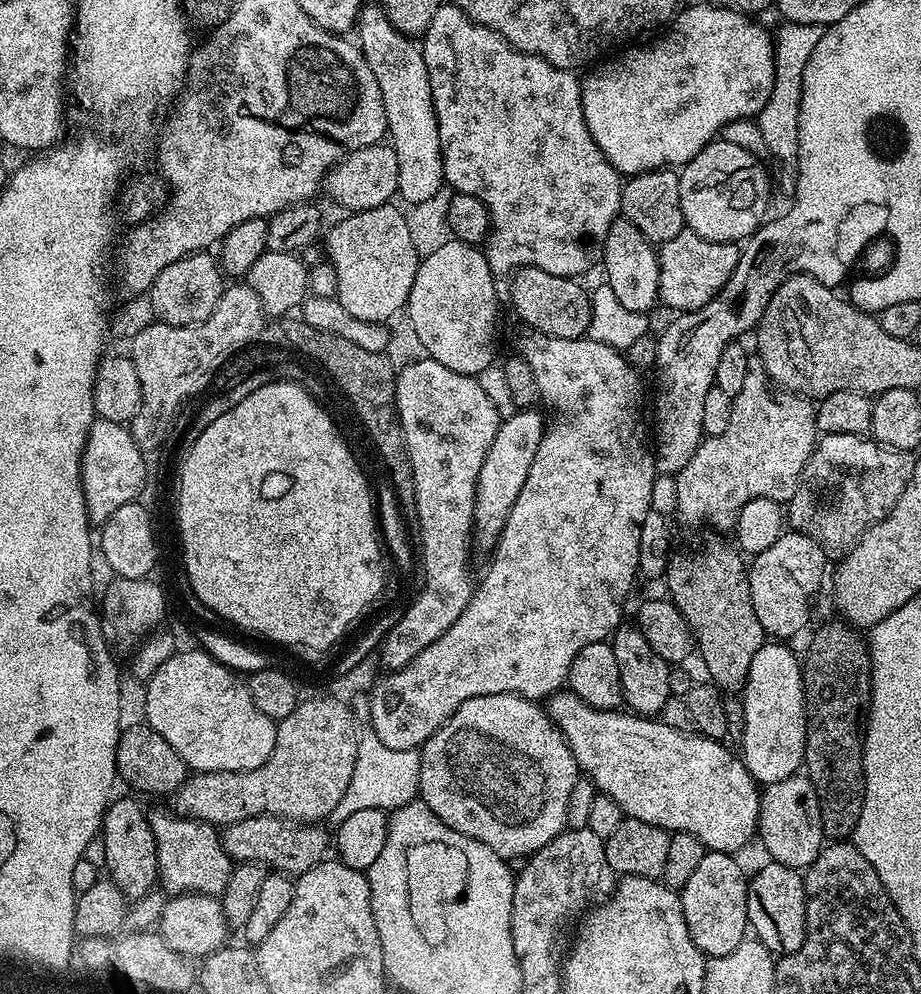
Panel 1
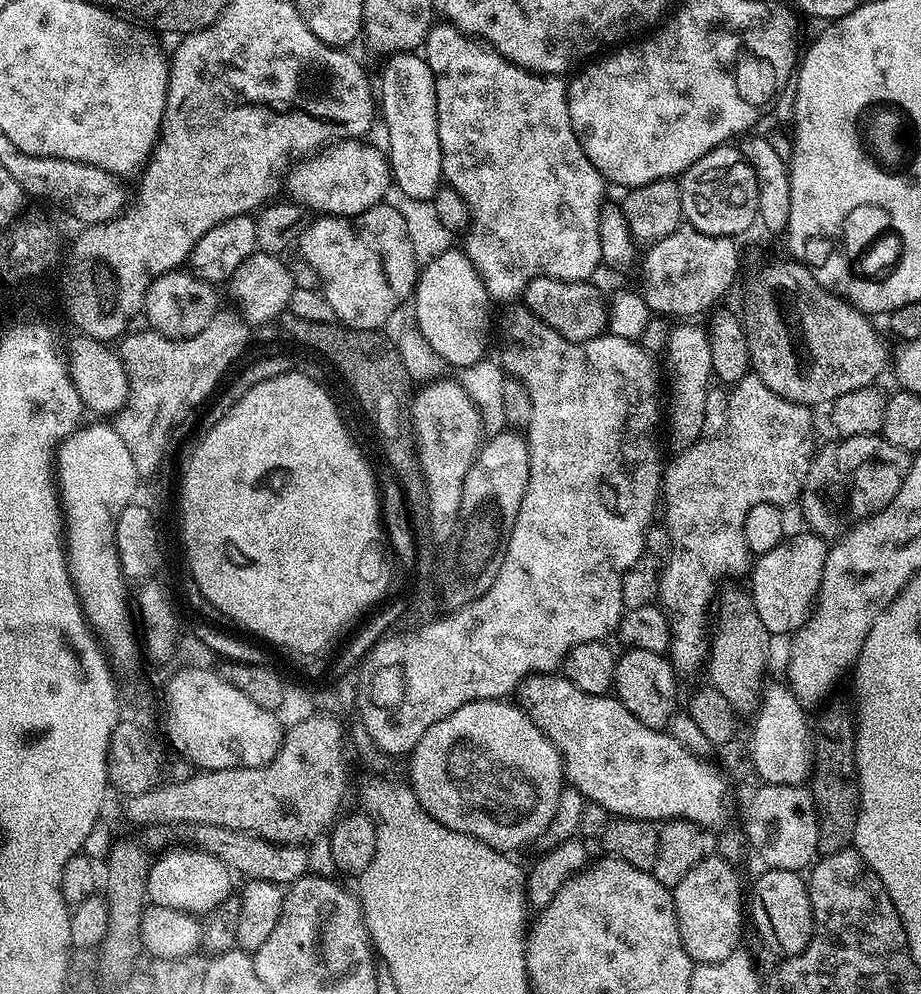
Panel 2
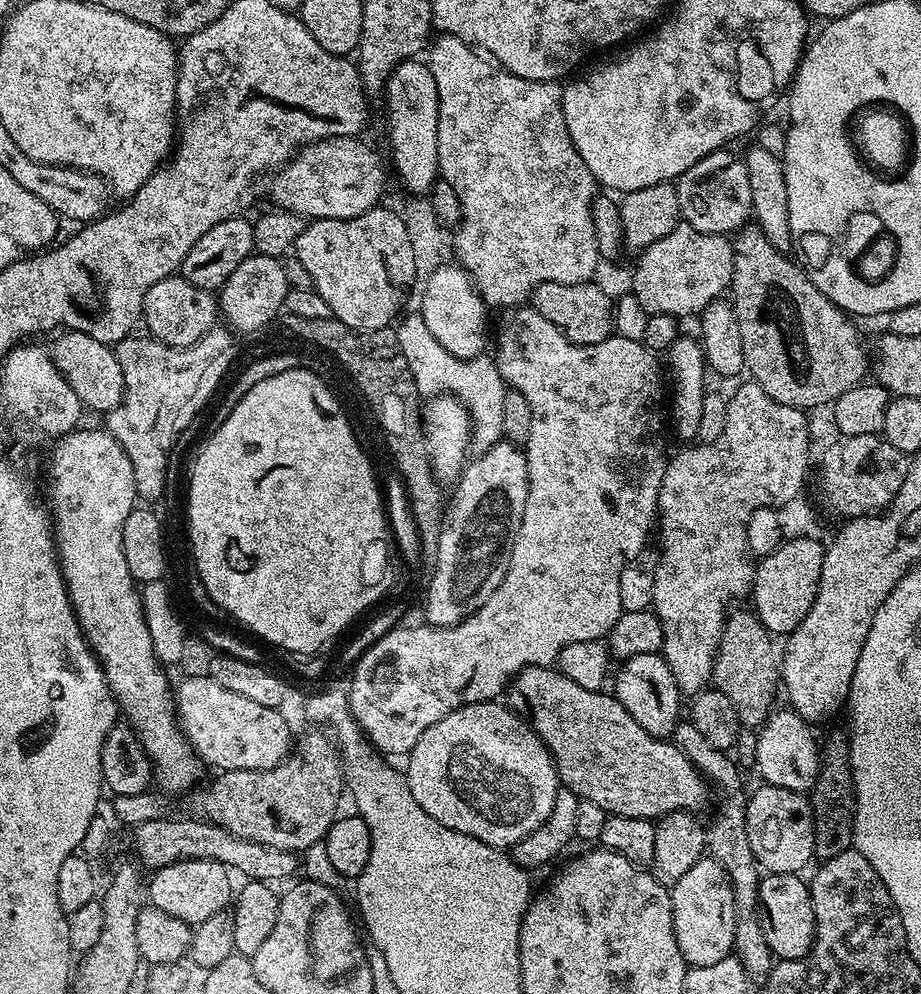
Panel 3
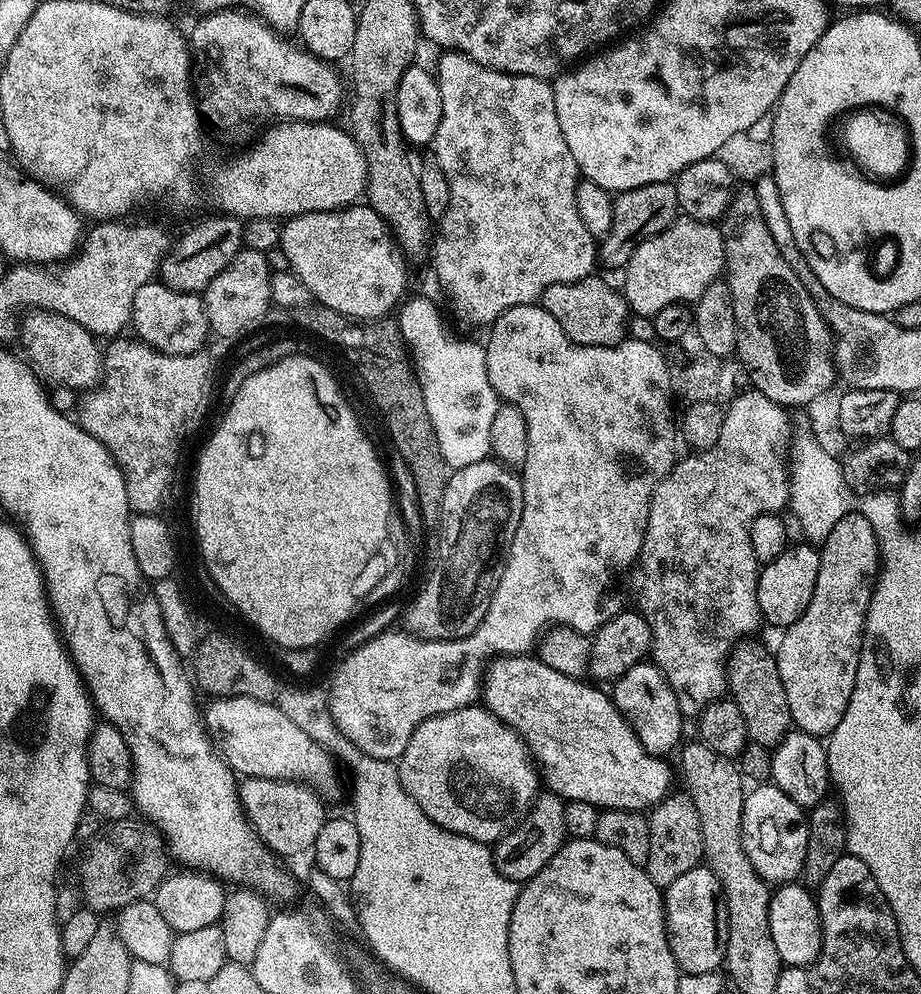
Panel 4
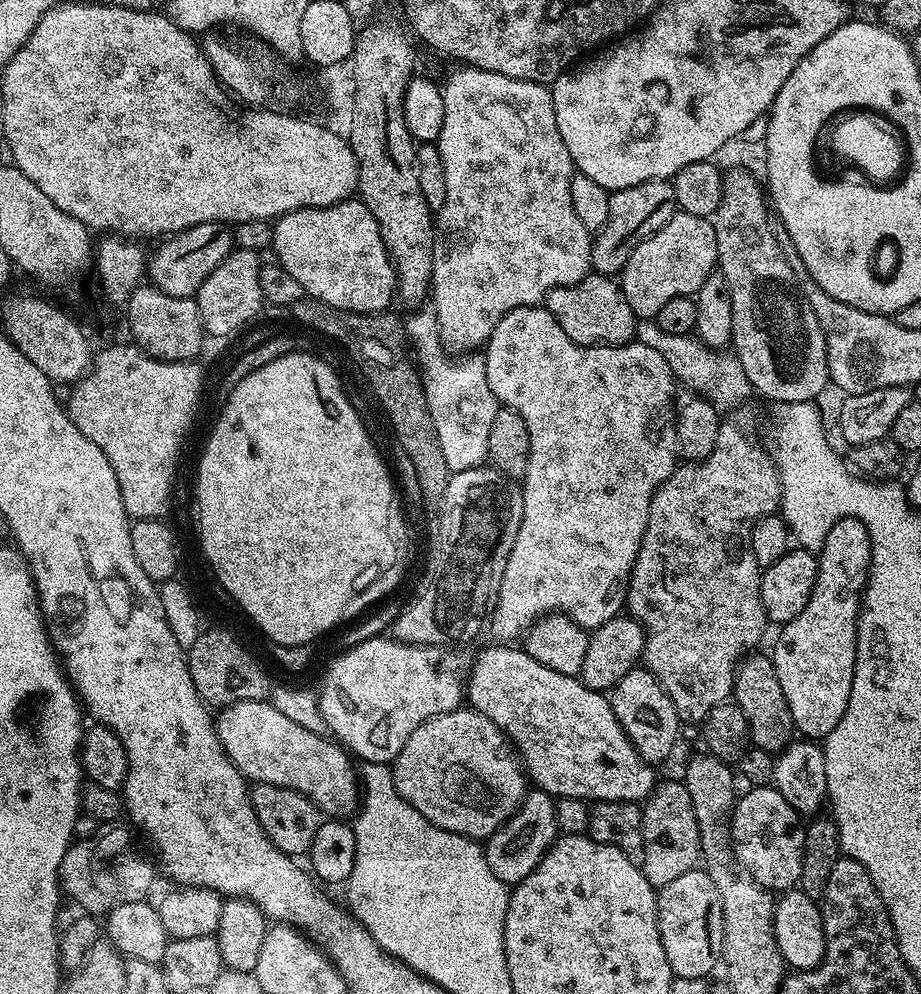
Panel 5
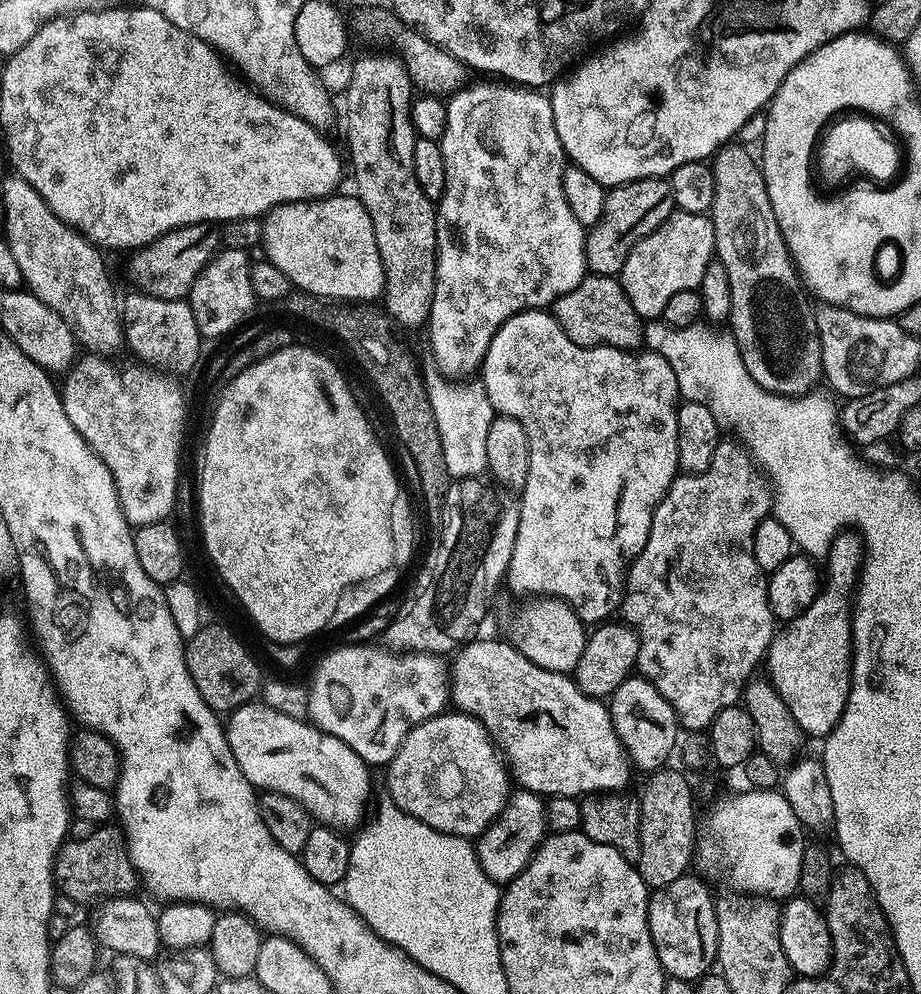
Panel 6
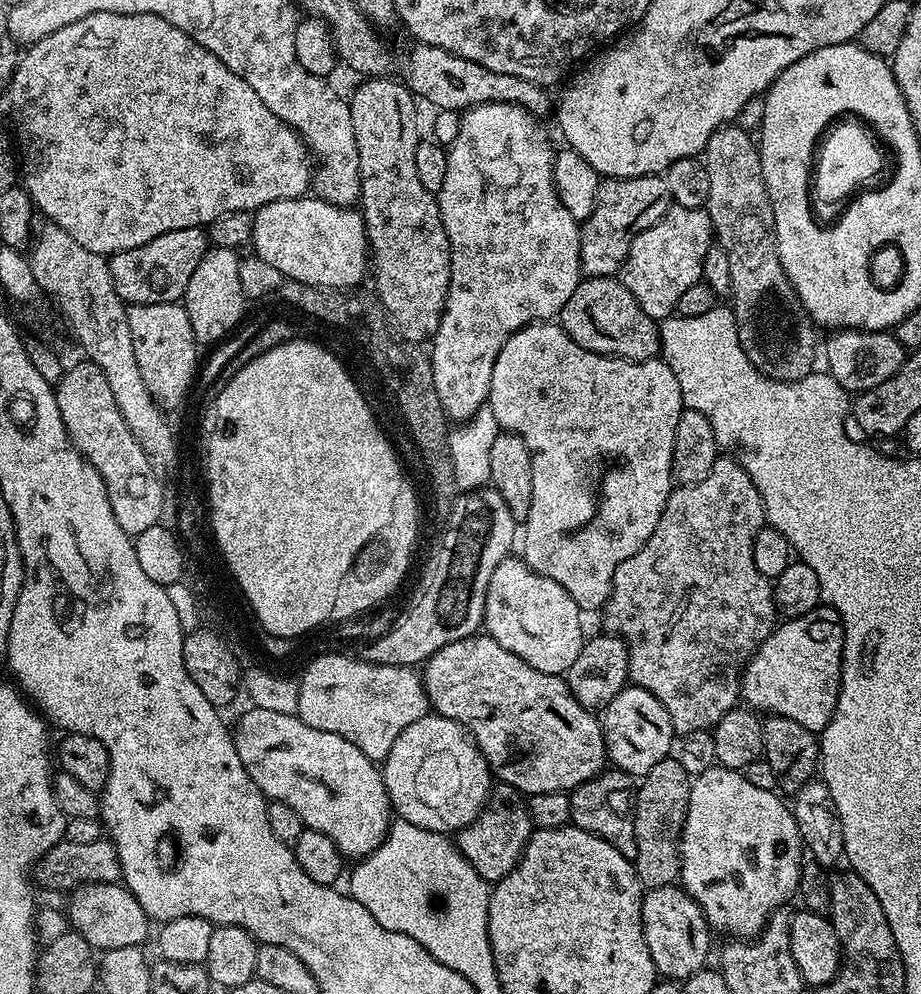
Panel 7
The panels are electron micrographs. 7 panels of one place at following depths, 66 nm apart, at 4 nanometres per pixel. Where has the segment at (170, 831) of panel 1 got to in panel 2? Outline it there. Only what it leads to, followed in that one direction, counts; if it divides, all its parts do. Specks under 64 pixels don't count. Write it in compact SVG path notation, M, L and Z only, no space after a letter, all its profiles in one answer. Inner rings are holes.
M197 846L172 848L151 861L148 869L148 900L158 906L170 906L170 910L182 910L193 914L213 912L218 905L233 895L233 873L214 854Z

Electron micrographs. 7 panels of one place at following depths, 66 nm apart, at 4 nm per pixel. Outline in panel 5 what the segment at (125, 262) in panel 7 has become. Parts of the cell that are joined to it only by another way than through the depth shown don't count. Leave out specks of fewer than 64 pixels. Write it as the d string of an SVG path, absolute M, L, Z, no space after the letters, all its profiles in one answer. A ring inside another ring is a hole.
M219 223L195 224L182 232L169 235L161 244L164 245L153 256L151 253L146 264L146 276L151 287L174 298L192 298L209 274L234 251L234 236Z

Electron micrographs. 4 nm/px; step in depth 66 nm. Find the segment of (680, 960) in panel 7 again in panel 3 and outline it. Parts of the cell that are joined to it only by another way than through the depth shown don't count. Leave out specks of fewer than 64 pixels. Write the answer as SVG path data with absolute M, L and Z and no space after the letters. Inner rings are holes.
M702 858L678 882L671 885L672 893L672 925L674 938L678 942L678 950L682 950L684 963L697 968L698 966L714 966L714 962L722 962L722 958L733 955L734 926L736 925L736 903L734 890L726 870L719 862L711 858Z

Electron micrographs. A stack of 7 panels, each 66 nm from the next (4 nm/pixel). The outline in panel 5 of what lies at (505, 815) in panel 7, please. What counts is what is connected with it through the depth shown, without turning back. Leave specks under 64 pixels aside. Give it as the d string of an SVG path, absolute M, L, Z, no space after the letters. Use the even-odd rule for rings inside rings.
M532 790L524 797L523 804L517 808L508 821L483 845L484 857L490 870L503 883L515 886L526 874L538 866L538 862L548 853L557 839L556 800L548 793Z

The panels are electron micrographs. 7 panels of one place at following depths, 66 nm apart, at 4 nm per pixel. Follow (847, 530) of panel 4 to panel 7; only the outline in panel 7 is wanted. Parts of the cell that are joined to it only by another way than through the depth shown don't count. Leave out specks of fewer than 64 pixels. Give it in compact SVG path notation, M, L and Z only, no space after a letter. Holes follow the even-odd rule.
M821 606L793 620L777 623L763 644L756 649L752 659L744 666L740 677L740 695L749 709L760 714L785 716L798 726L817 734L824 731L836 709L840 693L840 675L844 669L844 627L834 609Z

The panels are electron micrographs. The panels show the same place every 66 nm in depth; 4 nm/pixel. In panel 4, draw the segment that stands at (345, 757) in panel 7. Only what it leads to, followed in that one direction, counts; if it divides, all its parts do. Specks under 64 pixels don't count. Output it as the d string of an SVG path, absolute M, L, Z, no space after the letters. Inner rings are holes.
M225 696L212 698L207 701L208 709L203 709L202 721L212 744L217 752L224 757L224 761L233 772L241 777L266 778L267 780L294 780L303 782L317 790L332 788L336 784L337 761L327 748L323 748L318 742L310 738L310 734L298 730L286 714L277 708L275 703L267 704L258 702L254 698L238 698L237 696Z

